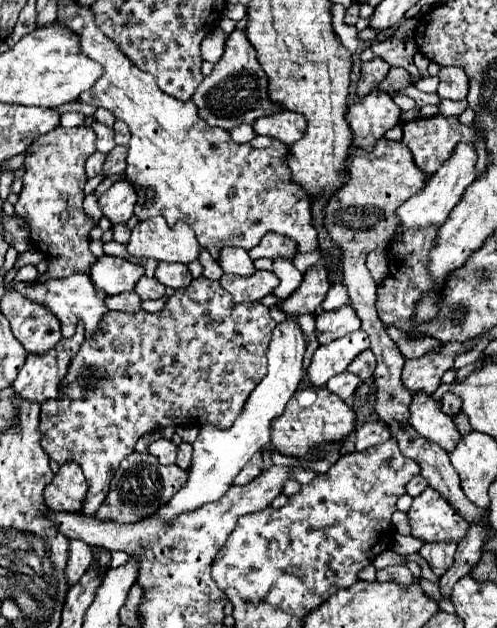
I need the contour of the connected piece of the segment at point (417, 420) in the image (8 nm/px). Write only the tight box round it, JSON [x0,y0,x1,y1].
[410,393,460,453]

